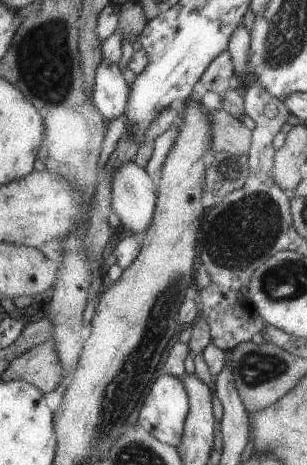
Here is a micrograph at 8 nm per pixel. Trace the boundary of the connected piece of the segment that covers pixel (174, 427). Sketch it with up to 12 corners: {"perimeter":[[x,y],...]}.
{"perimeter":[[164,372],[138,424],[177,447],[191,409],[182,377]]}

